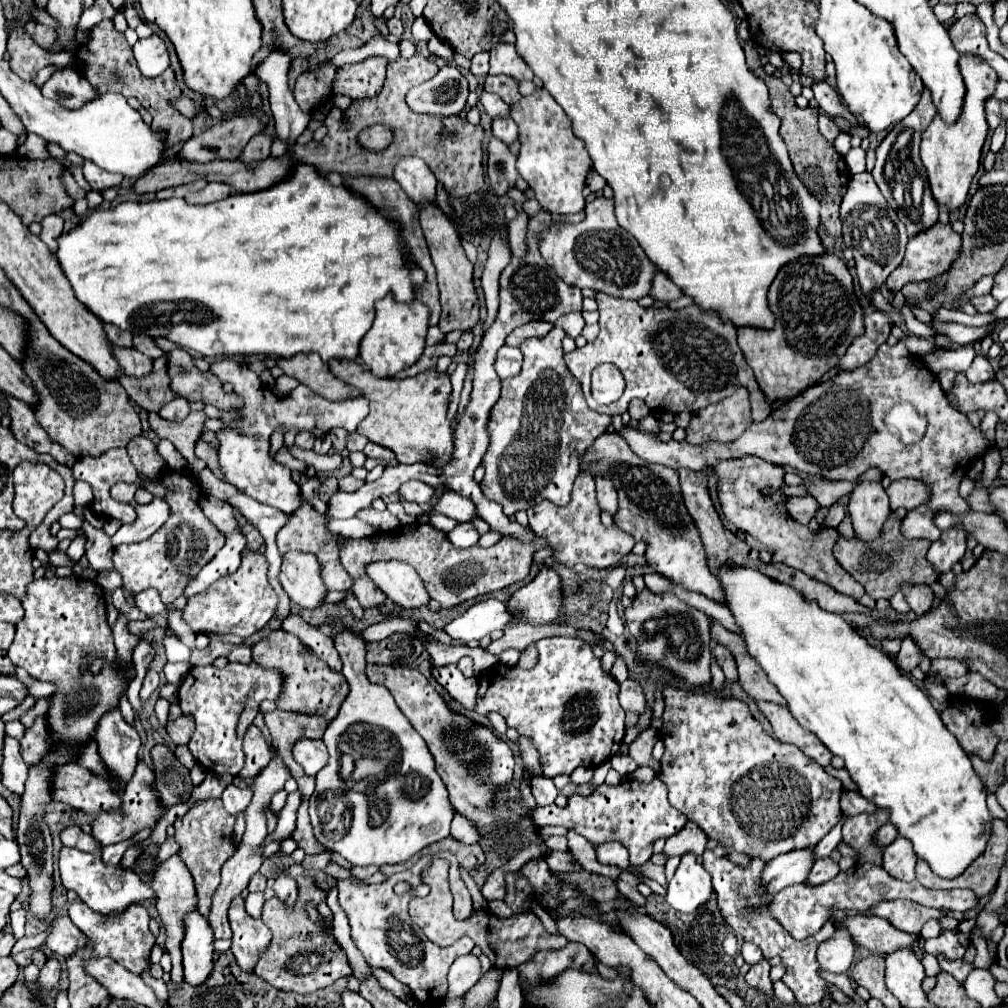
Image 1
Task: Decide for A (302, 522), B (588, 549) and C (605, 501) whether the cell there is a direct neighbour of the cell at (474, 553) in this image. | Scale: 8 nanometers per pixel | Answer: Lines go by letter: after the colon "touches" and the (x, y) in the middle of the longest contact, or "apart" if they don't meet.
A: touches (345, 569)
B: touches (544, 537)
C: apart

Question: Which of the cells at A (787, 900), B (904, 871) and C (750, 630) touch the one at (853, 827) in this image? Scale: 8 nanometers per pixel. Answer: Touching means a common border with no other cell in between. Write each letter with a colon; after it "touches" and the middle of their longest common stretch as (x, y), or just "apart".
A: touches (870, 863)
B: touches (882, 856)
C: touches (887, 810)

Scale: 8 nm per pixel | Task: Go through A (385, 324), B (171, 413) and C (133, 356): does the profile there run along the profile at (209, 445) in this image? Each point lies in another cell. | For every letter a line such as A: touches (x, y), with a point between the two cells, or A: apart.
A: apart
B: apart
C: apart

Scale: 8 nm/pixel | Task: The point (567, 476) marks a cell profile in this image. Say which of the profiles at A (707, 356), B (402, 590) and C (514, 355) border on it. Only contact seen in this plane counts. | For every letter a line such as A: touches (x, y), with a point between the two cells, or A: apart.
A: touches (574, 377)
B: apart
C: touches (520, 368)

